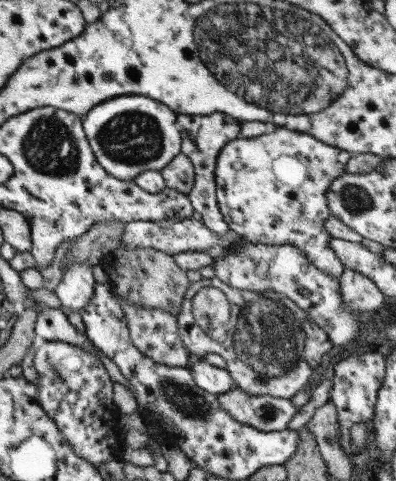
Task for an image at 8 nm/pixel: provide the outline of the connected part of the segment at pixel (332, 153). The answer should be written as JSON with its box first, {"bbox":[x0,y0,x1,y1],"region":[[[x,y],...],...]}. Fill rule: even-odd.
{"bbox":[214,128,352,277],"region":[[[276,128],[271,133],[263,133],[263,135],[259,135],[259,137],[239,137],[237,139],[233,139],[233,141],[227,141],[227,145],[223,145],[223,149],[220,149],[219,155],[217,155],[217,163],[214,171],[216,198],[219,209],[231,231],[235,232],[245,240],[254,243],[261,243],[262,245],[295,246],[295,248],[303,250],[303,254],[307,255],[307,258],[311,260],[311,264],[315,264],[317,268],[322,269],[323,272],[327,272],[327,274],[331,276],[339,277],[343,273],[345,265],[341,263],[341,260],[337,257],[333,248],[331,248],[332,238],[330,237],[329,232],[325,230],[325,220],[332,214],[327,203],[327,190],[331,187],[331,182],[333,182],[333,180],[345,173],[345,165],[347,165],[347,161],[349,161],[351,156],[352,154],[344,149],[327,145],[306,133],[291,131],[287,128]]]}

